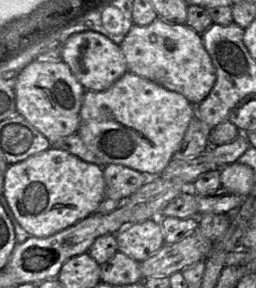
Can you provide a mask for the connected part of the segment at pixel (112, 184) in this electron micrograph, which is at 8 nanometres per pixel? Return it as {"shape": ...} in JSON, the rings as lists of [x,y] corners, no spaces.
{"shape":[[[120,164],[103,166],[105,197],[123,200],[148,181],[148,175]]]}

